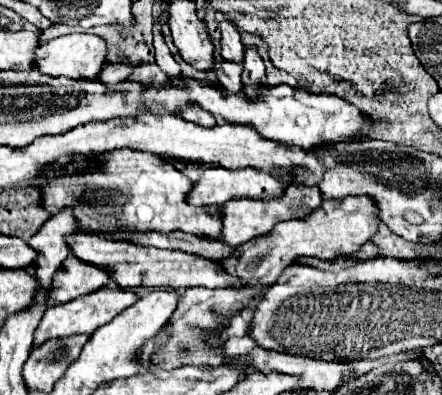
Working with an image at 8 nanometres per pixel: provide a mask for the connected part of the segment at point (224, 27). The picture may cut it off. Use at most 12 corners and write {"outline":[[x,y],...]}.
{"outline":[[219,22],[221,56],[243,64],[243,44],[237,26]]}

